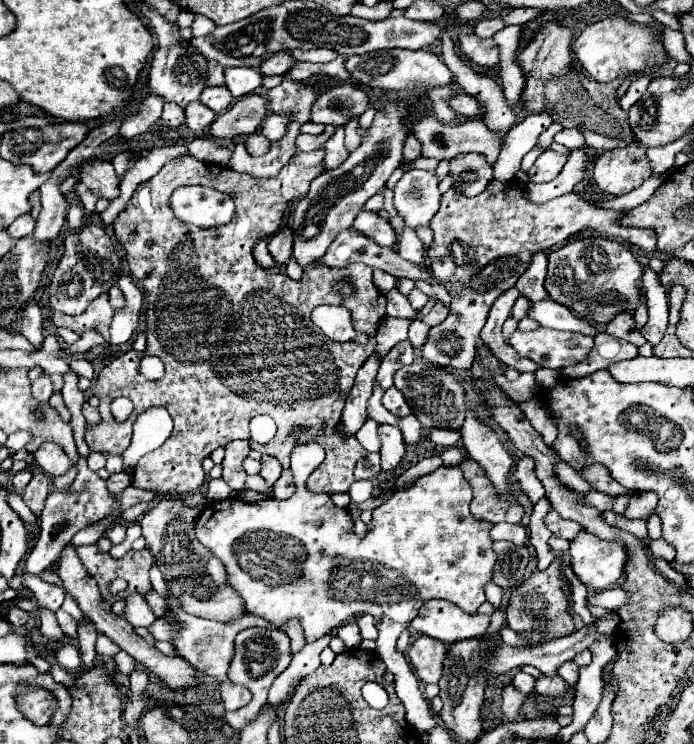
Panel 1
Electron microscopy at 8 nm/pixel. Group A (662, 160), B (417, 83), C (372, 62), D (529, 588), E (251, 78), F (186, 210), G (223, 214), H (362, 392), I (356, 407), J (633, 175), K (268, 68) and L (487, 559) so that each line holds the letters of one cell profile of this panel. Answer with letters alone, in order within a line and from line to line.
A
B C
D
E
F G
H I
J
K
L

